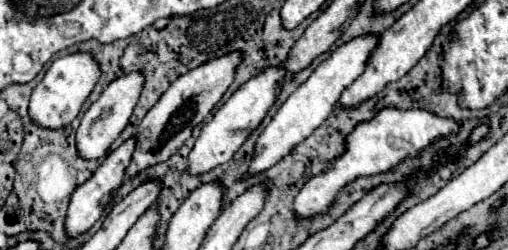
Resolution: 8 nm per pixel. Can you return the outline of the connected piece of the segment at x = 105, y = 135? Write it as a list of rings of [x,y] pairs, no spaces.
[[[130,72],[122,78],[116,78],[102,94],[100,98],[86,110],[86,114],[80,120],[80,126],[76,130],[76,150],[78,156],[84,160],[98,160],[106,156],[112,142],[120,136],[120,132],[126,128],[128,118],[140,98],[140,88],[144,86],[144,76],[140,72]]]

